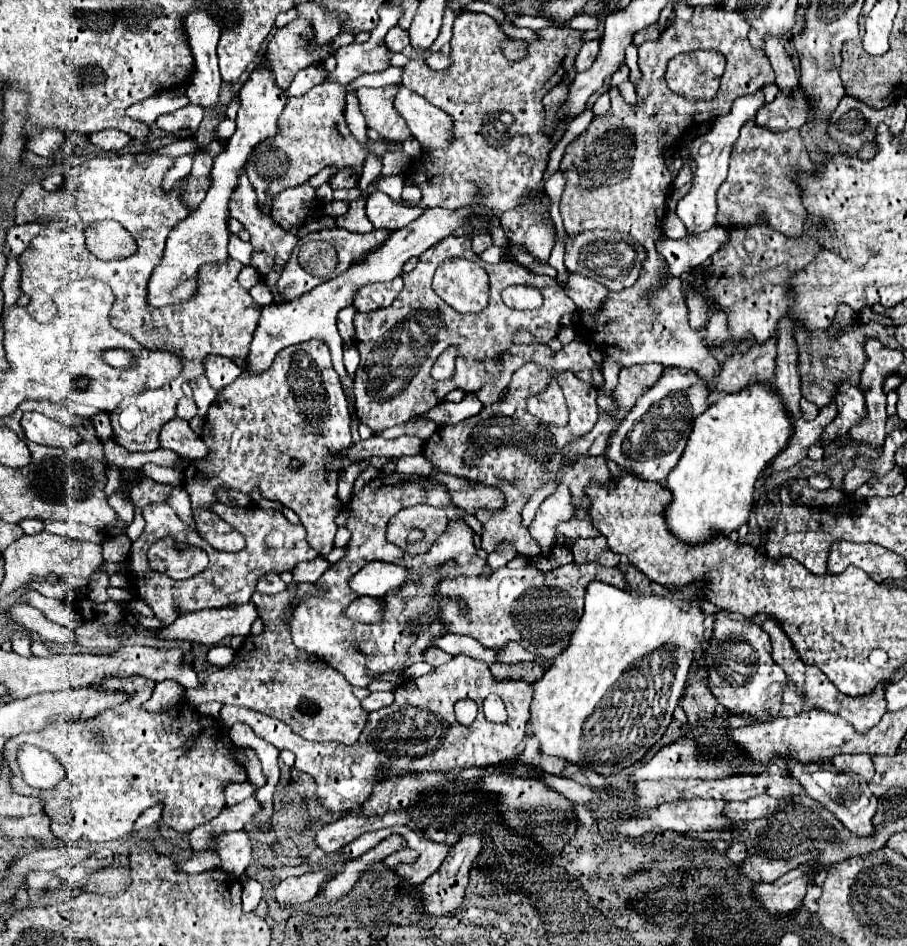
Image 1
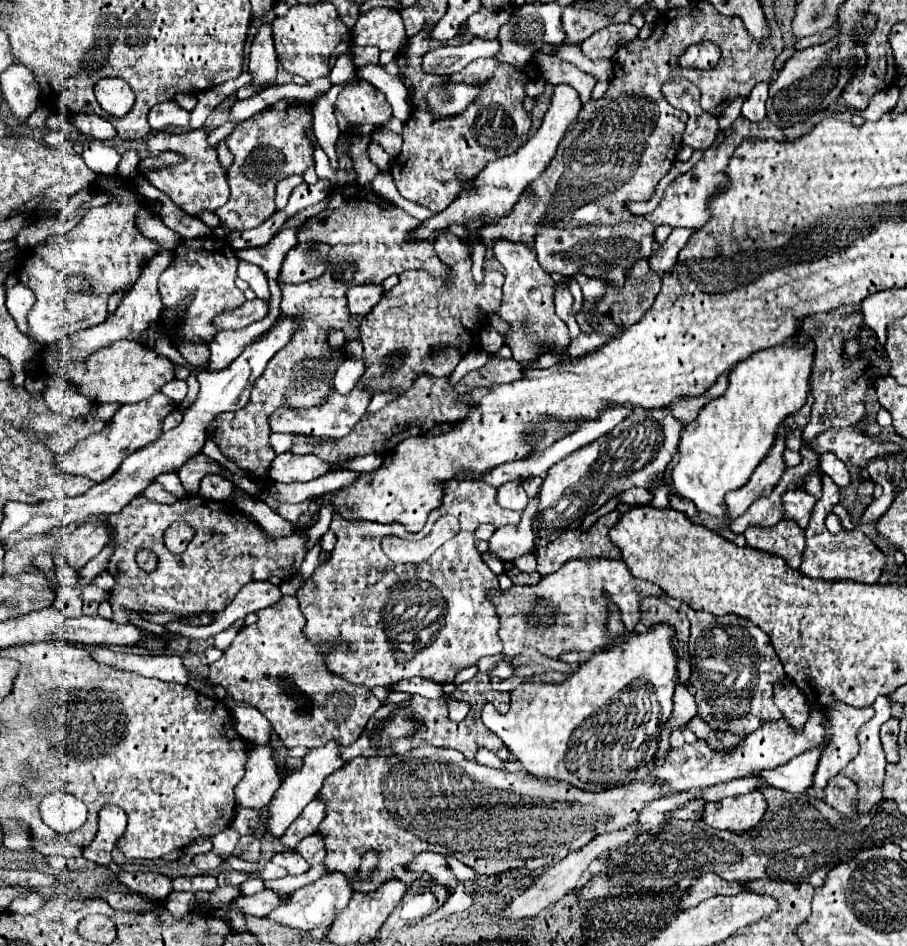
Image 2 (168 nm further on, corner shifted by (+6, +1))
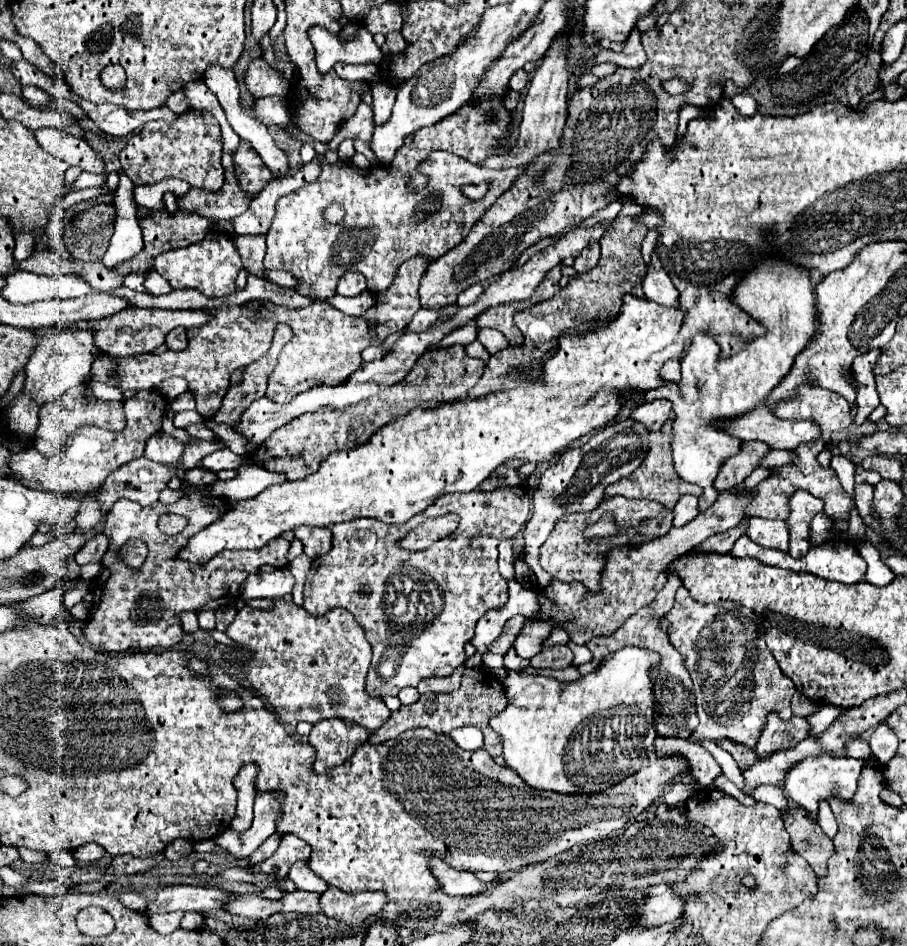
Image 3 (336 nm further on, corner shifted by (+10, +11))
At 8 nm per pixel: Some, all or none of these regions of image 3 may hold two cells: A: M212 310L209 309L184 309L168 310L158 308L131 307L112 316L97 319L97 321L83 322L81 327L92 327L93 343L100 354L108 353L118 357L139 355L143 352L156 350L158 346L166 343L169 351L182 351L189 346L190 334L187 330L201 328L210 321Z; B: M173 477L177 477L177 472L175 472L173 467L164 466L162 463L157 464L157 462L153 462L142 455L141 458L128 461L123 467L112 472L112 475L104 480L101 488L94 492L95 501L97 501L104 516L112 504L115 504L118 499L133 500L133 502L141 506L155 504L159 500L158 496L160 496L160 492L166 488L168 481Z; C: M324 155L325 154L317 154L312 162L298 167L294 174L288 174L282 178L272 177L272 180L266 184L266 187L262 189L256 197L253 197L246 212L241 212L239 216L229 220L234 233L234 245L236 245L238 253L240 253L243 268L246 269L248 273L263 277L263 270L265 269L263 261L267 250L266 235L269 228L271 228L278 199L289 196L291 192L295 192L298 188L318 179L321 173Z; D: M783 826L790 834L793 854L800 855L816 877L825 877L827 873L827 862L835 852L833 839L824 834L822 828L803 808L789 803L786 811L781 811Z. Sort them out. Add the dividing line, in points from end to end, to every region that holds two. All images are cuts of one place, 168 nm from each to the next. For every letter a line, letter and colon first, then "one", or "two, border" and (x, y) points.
A: two, border (187, 329), (181, 326), (174, 327), (165, 336), (165, 342)
B: one
C: two, border (234, 236), (237, 234), (263, 234), (265, 236)
D: one

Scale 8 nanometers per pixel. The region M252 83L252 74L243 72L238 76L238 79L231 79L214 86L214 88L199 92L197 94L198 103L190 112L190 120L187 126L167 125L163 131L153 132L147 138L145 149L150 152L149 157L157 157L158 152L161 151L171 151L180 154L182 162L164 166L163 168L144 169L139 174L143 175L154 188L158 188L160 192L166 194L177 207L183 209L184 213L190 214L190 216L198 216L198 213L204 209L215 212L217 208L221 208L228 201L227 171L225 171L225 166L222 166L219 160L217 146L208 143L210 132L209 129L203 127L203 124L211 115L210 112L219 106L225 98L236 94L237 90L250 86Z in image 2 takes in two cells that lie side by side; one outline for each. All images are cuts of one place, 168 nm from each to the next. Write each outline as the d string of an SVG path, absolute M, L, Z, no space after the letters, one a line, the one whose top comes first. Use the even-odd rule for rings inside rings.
M243 72L243 74L238 76L238 79L231 79L227 82L223 82L223 84L214 86L214 88L206 89L204 92L199 92L197 94L198 103L190 112L188 125L184 127L167 125L163 132L179 135L203 128L206 119L211 115L210 112L219 106L225 98L236 94L237 90L245 86L250 86L252 83L252 74L249 72Z
M204 127L179 135L157 131L153 132L145 143L145 149L150 152L149 157L157 157L158 152L161 151L176 152L182 156L182 162L178 164L157 169L144 169L139 174L190 216L198 216L198 213L204 209L215 212L217 208L224 206L229 198L227 171L219 160L217 146L208 143L209 133L209 129Z

